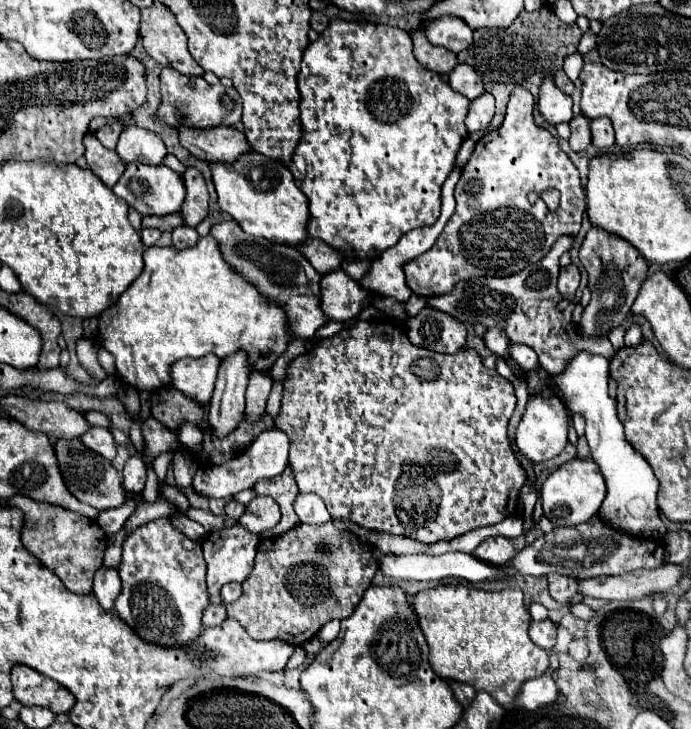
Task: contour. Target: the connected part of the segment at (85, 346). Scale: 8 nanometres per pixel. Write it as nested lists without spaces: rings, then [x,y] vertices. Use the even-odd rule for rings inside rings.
[[[79,339],[76,343],[76,353],[80,366],[89,374],[99,381],[107,377],[105,369],[100,366],[97,359],[97,347],[91,340]]]

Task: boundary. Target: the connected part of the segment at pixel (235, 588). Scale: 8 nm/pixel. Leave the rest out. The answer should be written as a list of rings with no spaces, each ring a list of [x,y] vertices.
[[[227,583],[223,589],[221,589],[221,597],[223,597],[223,603],[233,603],[241,597],[241,583]]]

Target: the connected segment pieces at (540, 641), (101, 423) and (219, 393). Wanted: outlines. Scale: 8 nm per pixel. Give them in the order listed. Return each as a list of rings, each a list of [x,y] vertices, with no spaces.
[[[551,619],[539,621],[539,623],[531,623],[529,627],[529,637],[535,645],[539,645],[541,649],[549,651],[555,645],[555,637],[557,637],[557,625]]]
[[[87,411],[85,413],[85,417],[87,417],[87,421],[95,427],[103,427],[103,429],[113,429],[113,423],[111,423],[111,419],[109,417],[105,417],[103,413],[97,413],[97,411]]]
[[[243,351],[229,355],[221,361],[217,387],[209,405],[207,421],[211,423],[211,431],[219,435],[229,435],[235,431],[237,423],[243,419],[245,411],[245,389],[247,389],[247,355]]]

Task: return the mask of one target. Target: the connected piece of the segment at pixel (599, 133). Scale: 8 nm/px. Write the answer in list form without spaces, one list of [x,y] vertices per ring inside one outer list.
[[[591,119],[589,123],[591,127],[591,137],[593,137],[593,145],[597,149],[607,149],[615,143],[615,137],[613,137],[613,127],[611,127],[611,121],[609,119]]]

